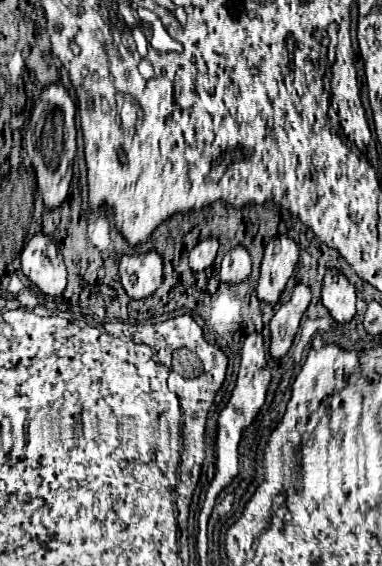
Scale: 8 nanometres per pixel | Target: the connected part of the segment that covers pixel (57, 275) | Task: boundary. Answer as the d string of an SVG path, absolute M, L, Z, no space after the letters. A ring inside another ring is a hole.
M35 234L21 252L23 274L49 296L61 296L67 286L67 268L61 252L51 252L51 238Z

